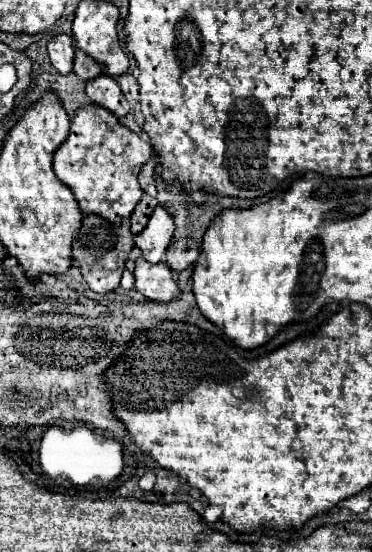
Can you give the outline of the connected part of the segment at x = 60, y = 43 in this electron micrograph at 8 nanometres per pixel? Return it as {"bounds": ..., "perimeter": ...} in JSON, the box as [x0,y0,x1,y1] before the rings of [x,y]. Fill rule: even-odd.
{"bounds":[48,33,74,75],"perimeter":[[[66,33],[56,35],[48,43],[48,57],[50,57],[50,61],[52,61],[52,65],[56,67],[58,73],[62,73],[62,75],[72,73],[72,57],[74,57],[72,37],[66,35]]]}

